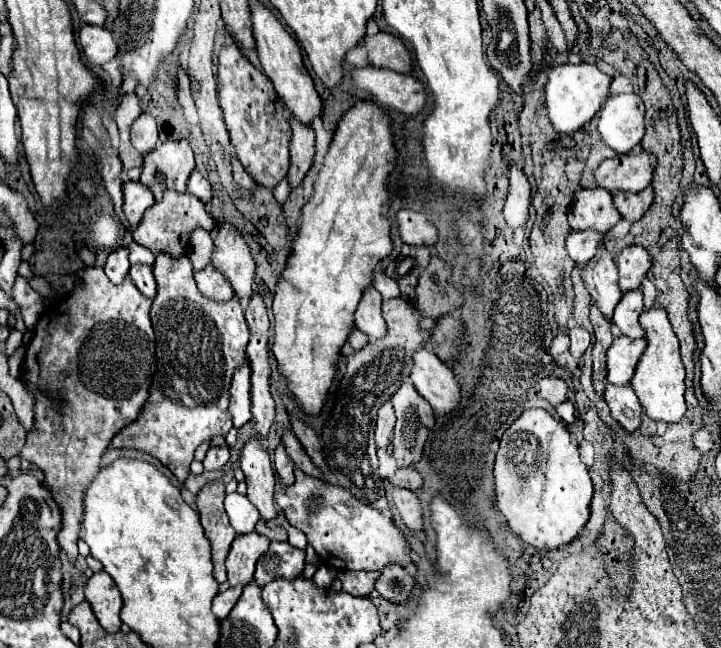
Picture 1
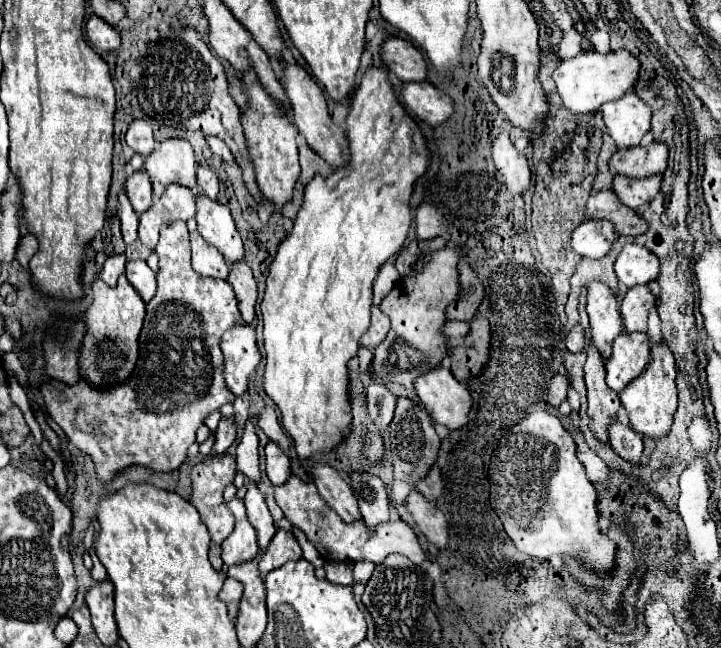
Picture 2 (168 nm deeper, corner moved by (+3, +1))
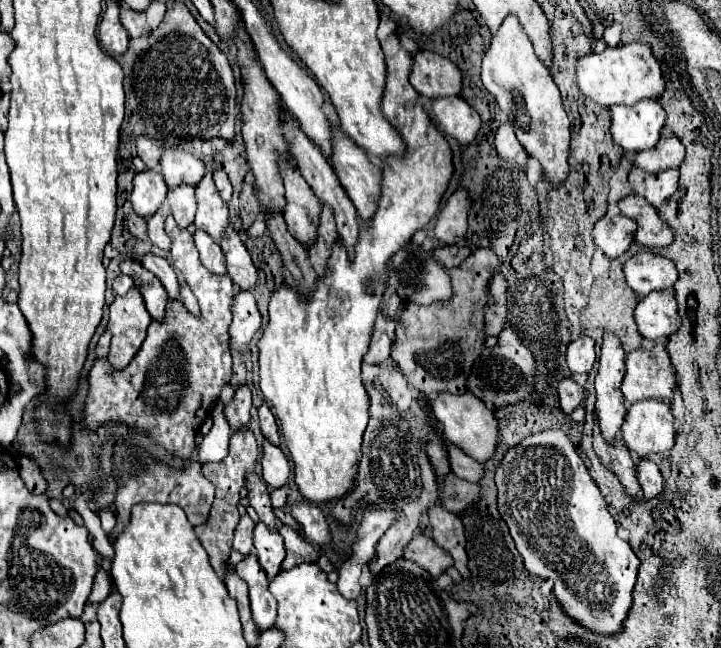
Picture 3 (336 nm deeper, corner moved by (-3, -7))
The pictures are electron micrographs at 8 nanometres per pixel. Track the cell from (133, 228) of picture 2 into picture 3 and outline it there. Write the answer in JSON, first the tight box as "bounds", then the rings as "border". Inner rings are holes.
{"bounds":[142,254,180,298],"border":[[[144,254],[142,266],[148,268],[152,274],[156,274],[160,278],[160,282],[166,288],[166,292],[168,292],[170,298],[180,298],[178,296],[178,280],[176,280],[176,274],[174,274],[174,270],[170,268],[170,264],[164,258],[160,258],[156,254]]]}

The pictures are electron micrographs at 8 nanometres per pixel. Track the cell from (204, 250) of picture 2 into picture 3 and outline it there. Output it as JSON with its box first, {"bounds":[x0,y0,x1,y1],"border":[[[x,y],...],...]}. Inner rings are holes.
{"bounds":[194,230,226,274],"border":[[[196,230],[194,232],[194,242],[200,252],[202,264],[212,272],[212,274],[226,274],[226,262],[224,262],[224,252],[220,244],[216,244],[206,232]]]}

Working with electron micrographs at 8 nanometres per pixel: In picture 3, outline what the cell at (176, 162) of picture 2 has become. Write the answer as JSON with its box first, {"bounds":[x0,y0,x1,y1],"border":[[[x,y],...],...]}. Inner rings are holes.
{"bounds":[160,150,206,188],"border":[[[166,150],[160,158],[160,166],[168,188],[176,188],[180,184],[196,186],[206,174],[206,166],[200,158],[180,150]]]}

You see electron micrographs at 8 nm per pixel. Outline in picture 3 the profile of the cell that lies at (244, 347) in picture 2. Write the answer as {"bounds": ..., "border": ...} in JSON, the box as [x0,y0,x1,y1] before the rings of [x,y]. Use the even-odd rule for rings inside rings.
{"bounds":[230,290,262,362],"border":[[[248,290],[238,292],[232,304],[232,312],[234,312],[234,320],[230,324],[230,348],[236,350],[244,362],[246,354],[250,352],[250,342],[262,326],[262,318],[256,308],[254,294]]]}

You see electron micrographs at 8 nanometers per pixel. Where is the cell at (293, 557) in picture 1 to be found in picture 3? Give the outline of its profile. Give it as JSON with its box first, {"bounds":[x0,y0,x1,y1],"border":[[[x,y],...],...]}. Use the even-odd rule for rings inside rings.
{"bounds":[278,526,318,570],"border":[[[280,526],[278,532],[284,538],[286,544],[286,558],[282,562],[282,570],[290,570],[292,566],[298,566],[302,562],[316,562],[318,560],[318,550],[304,540],[296,530],[292,530],[290,526]]]}

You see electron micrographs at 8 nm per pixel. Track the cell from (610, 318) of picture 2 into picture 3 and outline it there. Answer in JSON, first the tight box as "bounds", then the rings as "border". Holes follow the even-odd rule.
{"bounds":[596,332,626,442],"border":[[[604,332],[598,362],[596,416],[602,436],[610,442],[614,440],[614,436],[618,436],[626,416],[626,400],[620,392],[620,384],[624,378],[624,350],[620,338],[614,332]]]}

